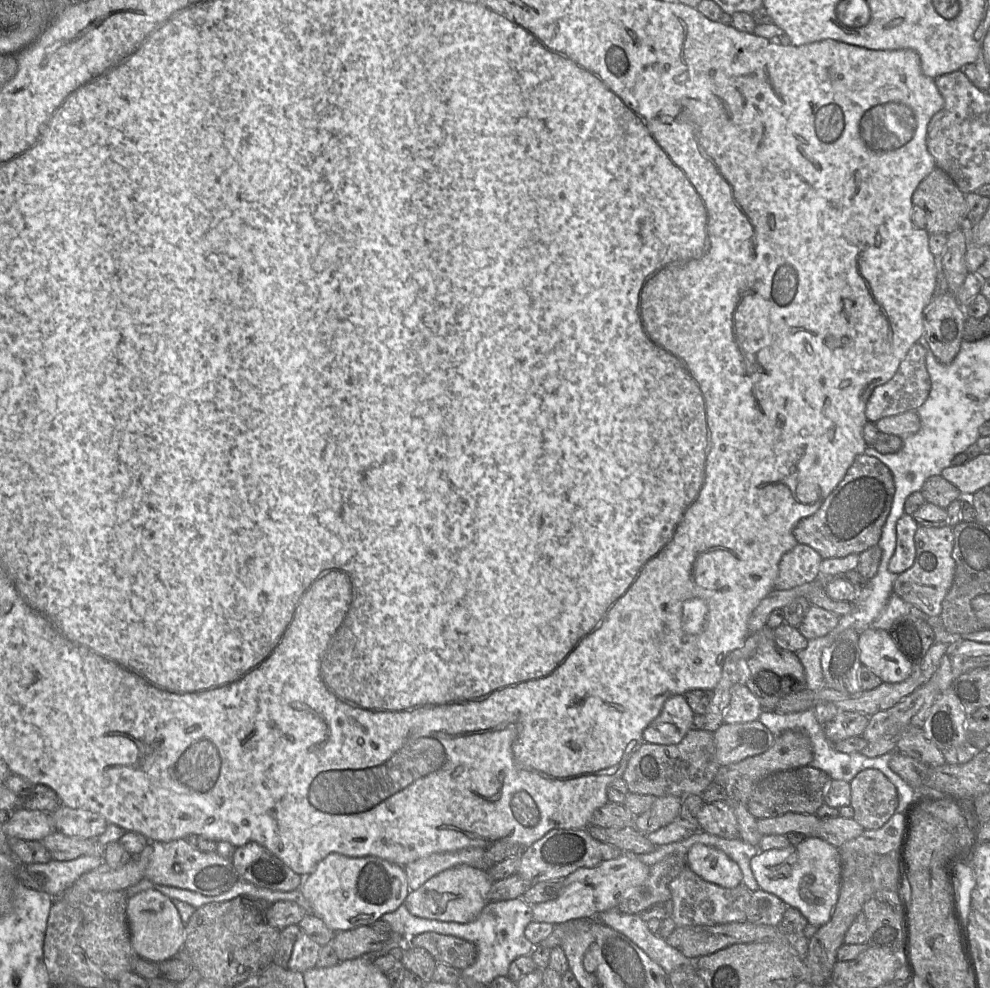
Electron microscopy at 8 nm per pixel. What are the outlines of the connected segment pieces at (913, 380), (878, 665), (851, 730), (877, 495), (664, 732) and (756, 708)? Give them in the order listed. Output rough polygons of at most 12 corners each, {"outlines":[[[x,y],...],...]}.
{"outlines":[[[915,343],[895,375],[873,390],[865,415],[875,423],[916,410],[931,380]],[[889,631],[860,632],[860,661],[883,682],[914,671]],[[840,711],[826,723],[831,742],[862,736],[869,716]],[[859,454],[793,535],[823,559],[878,545],[890,469]],[[683,695],[668,698],[643,741],[678,744],[695,713]],[[736,684],[726,724],[758,720],[764,708],[745,684]]]}

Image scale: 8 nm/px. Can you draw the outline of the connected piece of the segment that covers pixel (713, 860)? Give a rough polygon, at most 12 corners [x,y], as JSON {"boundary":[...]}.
{"boundary":[[694,844],[686,864],[724,888],[743,882],[739,865],[712,846]]}

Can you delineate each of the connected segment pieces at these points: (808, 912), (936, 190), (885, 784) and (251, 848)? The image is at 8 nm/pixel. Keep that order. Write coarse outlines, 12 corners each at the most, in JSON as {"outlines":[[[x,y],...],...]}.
{"outlines":[[[819,837],[751,859],[760,889],[830,920],[839,848]],[[935,168],[912,203],[929,234],[966,226],[967,203],[953,179]],[[880,770],[850,786],[853,819],[881,828],[896,813],[897,788]],[[254,841],[236,847],[240,879],[287,892],[302,885],[278,857]]]}

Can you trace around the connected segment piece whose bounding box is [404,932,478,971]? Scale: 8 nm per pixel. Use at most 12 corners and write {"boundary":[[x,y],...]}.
{"boundary":[[424,932],[404,946],[423,948],[436,963],[460,971],[474,964],[473,943]]}

